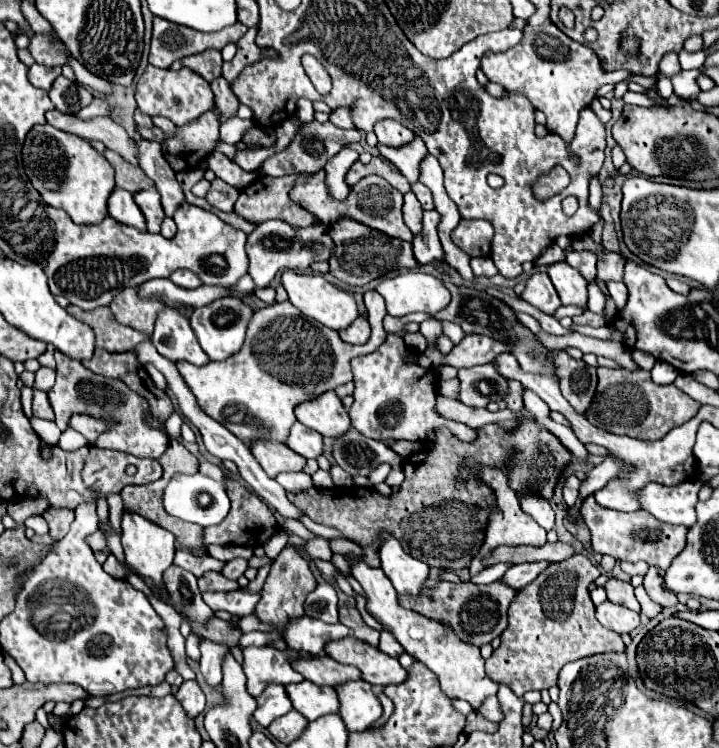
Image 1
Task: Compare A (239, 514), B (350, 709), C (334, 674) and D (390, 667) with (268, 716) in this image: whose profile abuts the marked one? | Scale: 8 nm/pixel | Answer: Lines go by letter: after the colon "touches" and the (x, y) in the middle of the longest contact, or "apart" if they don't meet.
A: apart
B: apart
C: apart
D: apart

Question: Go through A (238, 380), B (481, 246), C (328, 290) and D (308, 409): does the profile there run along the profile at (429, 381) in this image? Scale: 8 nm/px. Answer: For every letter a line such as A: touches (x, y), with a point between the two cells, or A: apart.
A: touches (365, 354)
B: apart
C: apart
D: touches (349, 418)

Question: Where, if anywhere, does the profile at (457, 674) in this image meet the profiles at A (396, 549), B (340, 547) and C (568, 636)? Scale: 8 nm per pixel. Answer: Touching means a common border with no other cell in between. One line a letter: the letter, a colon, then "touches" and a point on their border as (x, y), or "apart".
A: touches (389, 579)
B: touches (353, 554)
C: touches (488, 675)

